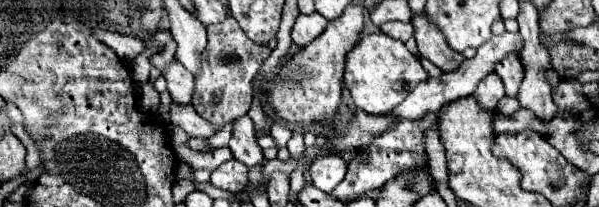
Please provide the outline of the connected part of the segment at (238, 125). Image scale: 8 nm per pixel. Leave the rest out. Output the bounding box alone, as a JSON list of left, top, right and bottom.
[229,116,263,168]

